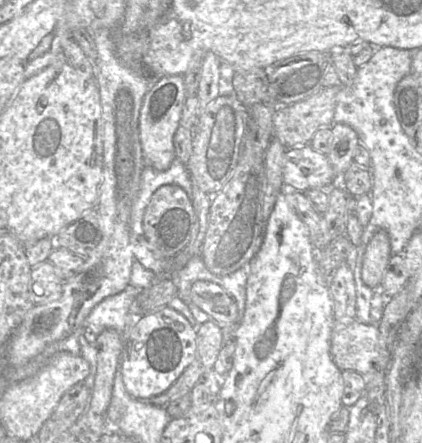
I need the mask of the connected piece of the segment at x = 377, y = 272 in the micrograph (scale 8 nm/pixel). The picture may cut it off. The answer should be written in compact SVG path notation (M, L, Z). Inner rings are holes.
M381 229L369 241L364 255L362 278L367 286L381 290L384 273L391 257L388 232Z

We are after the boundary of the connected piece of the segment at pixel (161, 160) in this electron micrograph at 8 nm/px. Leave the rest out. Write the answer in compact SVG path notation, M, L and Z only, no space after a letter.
M181 75L157 79L145 94L139 115L139 133L146 166L165 171L176 158L173 138L180 126L186 98L184 77Z

